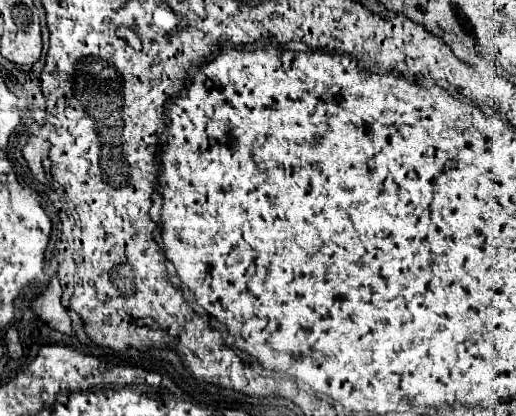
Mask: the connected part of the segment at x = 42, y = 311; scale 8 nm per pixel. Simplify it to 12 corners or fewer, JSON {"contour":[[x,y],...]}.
{"contour":[[52,276],[30,308],[38,320],[64,334],[72,324],[60,304],[62,286]]}

